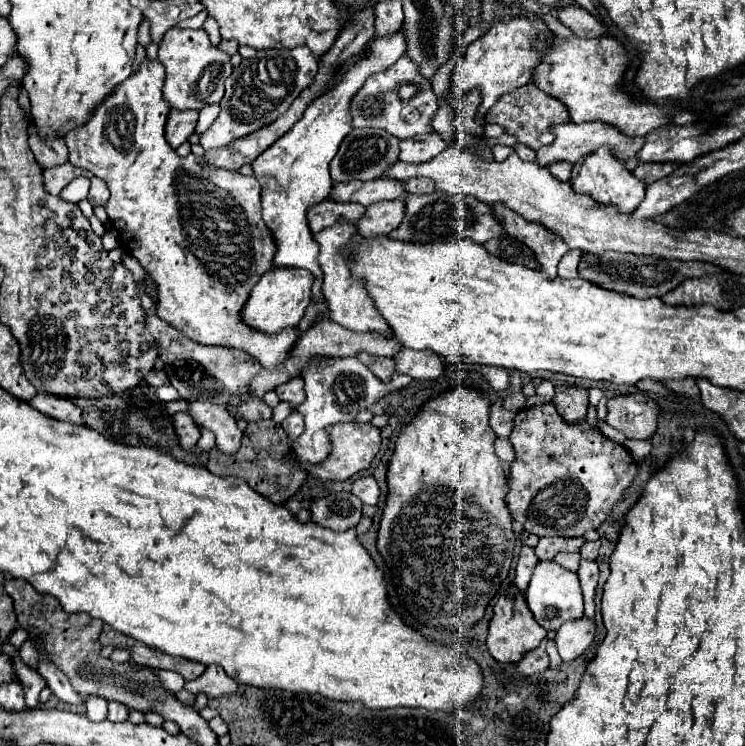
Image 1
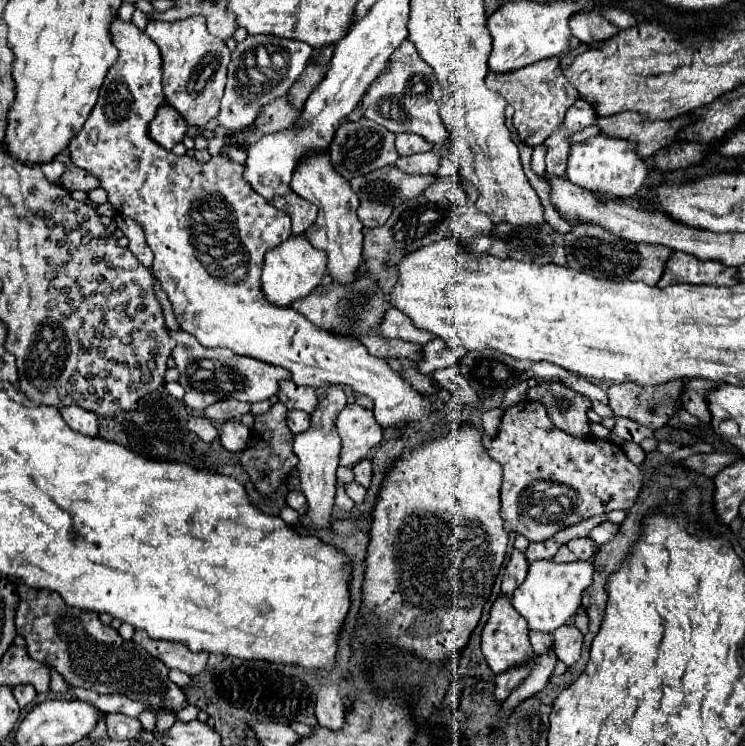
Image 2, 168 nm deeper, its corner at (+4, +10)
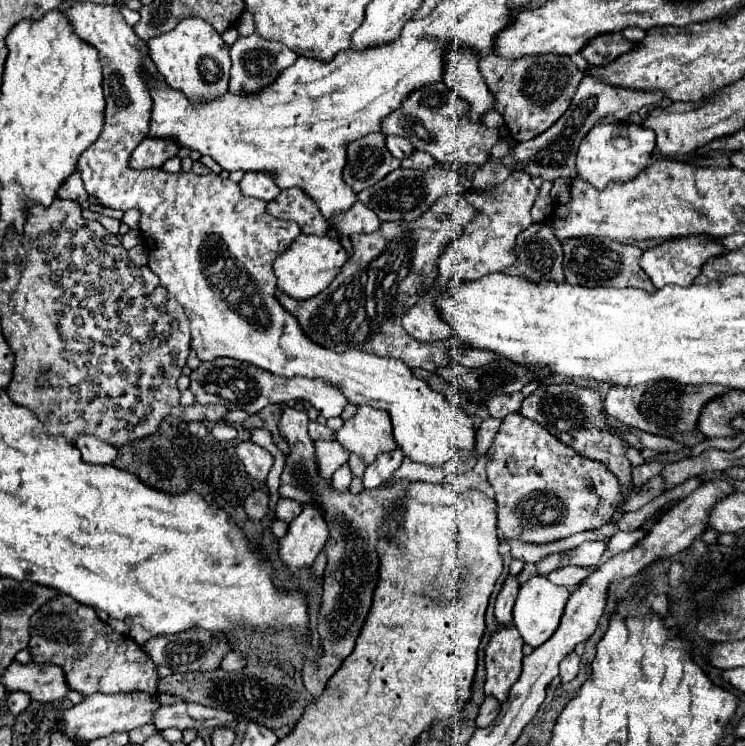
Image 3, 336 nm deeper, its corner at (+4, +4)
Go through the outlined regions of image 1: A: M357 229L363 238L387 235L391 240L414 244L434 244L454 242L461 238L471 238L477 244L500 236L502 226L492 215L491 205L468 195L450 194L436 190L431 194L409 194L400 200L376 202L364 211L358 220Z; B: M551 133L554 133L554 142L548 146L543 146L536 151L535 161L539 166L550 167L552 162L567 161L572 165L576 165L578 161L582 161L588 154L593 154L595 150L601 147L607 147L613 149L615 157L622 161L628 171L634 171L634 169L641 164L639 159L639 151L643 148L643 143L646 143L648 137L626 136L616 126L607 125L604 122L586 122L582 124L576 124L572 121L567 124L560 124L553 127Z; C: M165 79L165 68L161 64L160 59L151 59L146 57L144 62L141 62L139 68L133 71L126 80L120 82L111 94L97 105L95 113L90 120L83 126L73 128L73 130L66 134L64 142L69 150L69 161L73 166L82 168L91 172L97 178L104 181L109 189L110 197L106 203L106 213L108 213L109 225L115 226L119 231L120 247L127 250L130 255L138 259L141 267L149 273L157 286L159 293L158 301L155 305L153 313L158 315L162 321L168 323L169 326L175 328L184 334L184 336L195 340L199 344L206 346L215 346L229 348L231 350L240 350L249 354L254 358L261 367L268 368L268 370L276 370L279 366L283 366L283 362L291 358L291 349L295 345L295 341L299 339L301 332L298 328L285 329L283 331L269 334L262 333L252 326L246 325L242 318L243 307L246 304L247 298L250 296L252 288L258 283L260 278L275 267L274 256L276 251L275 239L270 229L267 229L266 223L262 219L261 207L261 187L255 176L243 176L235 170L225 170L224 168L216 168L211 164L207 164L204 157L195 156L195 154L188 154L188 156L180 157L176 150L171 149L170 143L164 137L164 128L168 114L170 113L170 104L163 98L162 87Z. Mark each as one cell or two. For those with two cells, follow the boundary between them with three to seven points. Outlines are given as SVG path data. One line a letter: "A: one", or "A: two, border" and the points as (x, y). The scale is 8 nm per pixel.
A: two, border (403, 199), (403, 217), (400, 223), (387, 235)
B: one
C: one

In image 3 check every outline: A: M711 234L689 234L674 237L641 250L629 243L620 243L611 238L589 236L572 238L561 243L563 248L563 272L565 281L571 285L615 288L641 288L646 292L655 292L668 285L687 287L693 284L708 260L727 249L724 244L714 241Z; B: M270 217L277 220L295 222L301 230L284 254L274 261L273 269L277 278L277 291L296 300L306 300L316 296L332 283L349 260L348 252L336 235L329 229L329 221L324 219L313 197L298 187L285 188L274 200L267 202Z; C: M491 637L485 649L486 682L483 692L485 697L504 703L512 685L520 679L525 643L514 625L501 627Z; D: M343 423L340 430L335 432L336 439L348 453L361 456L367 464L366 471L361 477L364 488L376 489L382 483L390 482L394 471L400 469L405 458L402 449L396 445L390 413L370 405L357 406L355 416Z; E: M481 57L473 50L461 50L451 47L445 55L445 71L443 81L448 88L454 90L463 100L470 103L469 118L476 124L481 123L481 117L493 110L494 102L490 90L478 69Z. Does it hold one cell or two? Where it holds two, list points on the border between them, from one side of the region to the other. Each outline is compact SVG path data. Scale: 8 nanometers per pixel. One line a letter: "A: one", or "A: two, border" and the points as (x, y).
A: two, border (641, 250), (638, 255), (639, 267), (657, 288)
B: two, border (301, 233), (316, 235), (329, 233)
C: one
D: two, border (397, 447), (379, 454), (367, 465)
E: one

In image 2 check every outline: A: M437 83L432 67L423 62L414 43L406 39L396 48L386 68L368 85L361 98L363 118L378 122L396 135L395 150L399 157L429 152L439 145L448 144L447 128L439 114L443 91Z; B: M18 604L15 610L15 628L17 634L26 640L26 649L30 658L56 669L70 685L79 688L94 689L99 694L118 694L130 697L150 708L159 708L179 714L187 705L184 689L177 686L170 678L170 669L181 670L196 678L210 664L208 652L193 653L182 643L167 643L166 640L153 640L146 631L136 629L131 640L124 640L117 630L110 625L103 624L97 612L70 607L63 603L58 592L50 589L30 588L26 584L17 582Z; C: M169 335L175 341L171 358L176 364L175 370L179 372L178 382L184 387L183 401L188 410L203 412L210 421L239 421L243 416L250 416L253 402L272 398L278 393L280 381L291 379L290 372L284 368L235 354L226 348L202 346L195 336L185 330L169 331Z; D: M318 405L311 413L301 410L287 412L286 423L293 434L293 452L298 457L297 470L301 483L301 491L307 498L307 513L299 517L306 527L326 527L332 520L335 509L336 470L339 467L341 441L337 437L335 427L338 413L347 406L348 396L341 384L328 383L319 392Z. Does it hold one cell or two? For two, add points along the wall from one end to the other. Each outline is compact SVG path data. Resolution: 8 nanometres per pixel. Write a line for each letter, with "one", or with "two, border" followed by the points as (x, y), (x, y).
A: two, border (395, 134), (413, 132), (422, 135), (436, 147)
B: two, border (131, 641), (141, 645), (169, 669)
C: two, border (250, 404), (238, 399), (226, 398), (211, 403), (203, 411)
D: two, border (309, 413), (309, 425), (303, 431), (293, 435)

